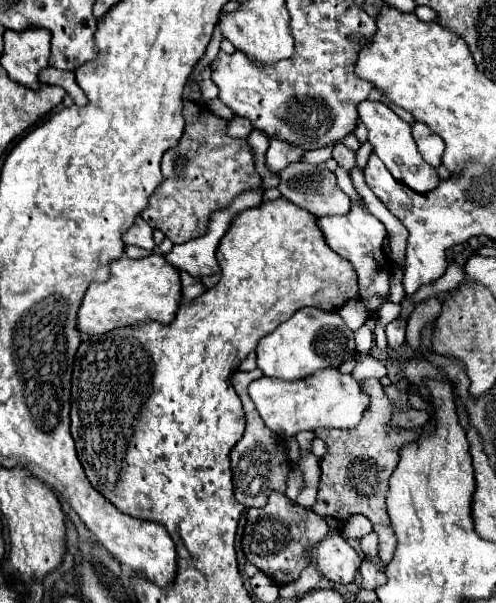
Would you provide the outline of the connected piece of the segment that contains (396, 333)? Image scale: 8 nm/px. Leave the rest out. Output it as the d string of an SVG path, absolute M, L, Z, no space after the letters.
M401 317L395 319L395 321L391 321L385 327L385 335L387 335L387 341L389 341L391 349L397 349L405 341L405 327L407 327L407 321L401 319Z

